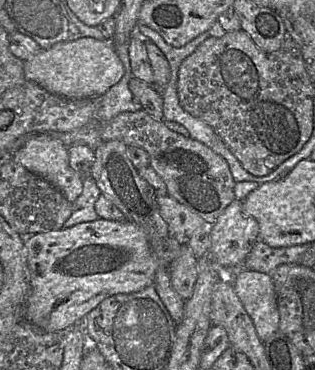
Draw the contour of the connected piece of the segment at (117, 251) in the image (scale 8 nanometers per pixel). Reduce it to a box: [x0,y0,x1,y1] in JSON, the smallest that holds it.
[24,218,159,332]

